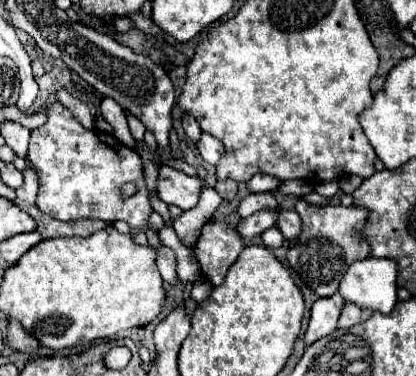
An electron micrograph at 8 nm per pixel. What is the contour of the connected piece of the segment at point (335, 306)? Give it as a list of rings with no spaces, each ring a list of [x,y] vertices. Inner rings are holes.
[[[335,293],[333,297],[327,297],[327,299],[317,299],[313,303],[309,329],[305,331],[307,345],[313,345],[321,337],[327,337],[337,329],[337,319],[339,319],[343,305],[345,305],[345,301],[341,301],[339,293]]]

